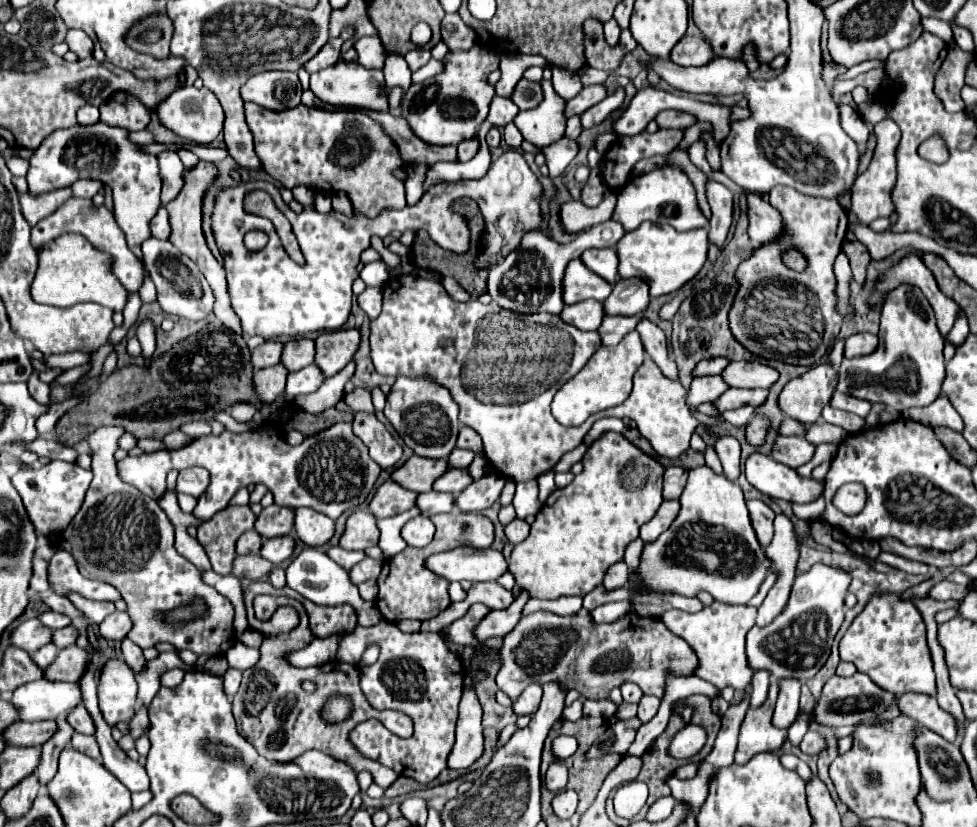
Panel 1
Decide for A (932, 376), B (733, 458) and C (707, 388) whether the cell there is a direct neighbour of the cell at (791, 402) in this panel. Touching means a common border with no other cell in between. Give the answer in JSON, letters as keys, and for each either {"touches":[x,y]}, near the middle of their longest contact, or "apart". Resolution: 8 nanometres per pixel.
{"A":{"touches":[837,380]},"B":"apart","C":"apart"}

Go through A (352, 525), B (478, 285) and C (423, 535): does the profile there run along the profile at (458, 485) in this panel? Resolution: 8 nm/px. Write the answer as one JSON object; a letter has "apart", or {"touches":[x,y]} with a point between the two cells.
{"A":"apart","B":"apart","C":"apart"}

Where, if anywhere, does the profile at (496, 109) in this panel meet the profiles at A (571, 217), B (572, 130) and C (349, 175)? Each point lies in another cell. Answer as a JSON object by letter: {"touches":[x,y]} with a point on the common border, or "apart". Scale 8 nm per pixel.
{"A":"apart","B":"apart","C":"apart"}

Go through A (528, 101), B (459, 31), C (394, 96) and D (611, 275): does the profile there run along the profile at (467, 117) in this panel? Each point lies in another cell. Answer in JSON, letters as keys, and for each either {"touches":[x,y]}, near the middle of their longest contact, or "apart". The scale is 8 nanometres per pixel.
{"A":"apart","B":{"touches":[464,50]},"C":{"touches":[401,103]},"D":"apart"}

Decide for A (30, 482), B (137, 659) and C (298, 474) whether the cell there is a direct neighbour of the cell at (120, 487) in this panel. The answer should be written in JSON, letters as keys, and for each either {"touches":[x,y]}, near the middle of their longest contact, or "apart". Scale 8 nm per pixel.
{"A":{"touches":[80,505]},"B":{"touches":[135,643]},"C":{"touches":[133,484]}}

